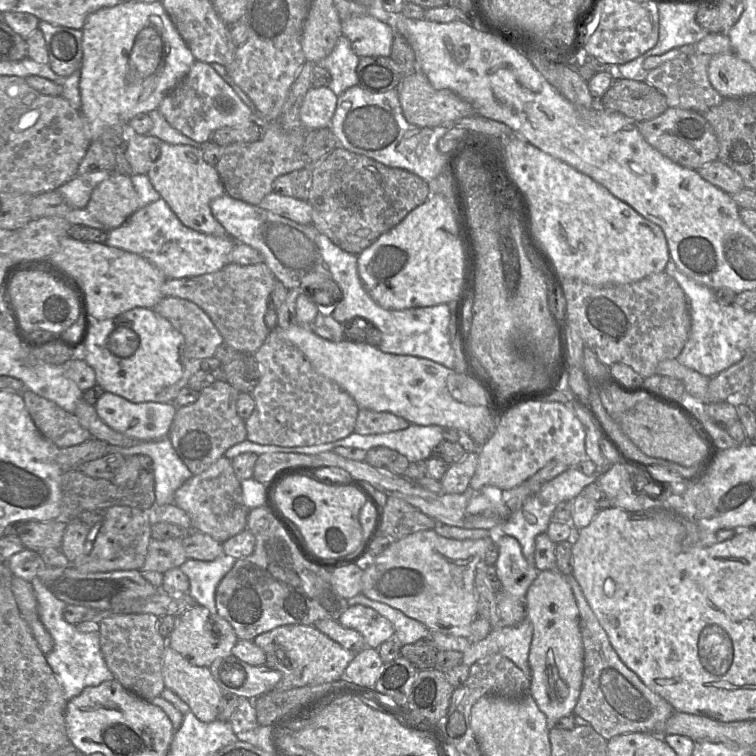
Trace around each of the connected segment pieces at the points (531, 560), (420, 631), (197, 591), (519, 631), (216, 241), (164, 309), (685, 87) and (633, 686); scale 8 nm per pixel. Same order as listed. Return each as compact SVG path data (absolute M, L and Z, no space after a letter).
M570 467L554 479L542 484L534 494L524 501L522 507L500 526L496 534L516 538L521 545L523 556L530 566L535 567L535 539L539 534L547 531L556 506L563 501L573 501L586 486L595 482L605 471L599 470L597 467L597 471L593 475L587 476L575 467Z
M362 593L347 600L349 606L361 604L386 617L393 624L395 638L401 645L412 644L423 638L431 639L431 631L423 623L408 617L398 609L371 600Z
M222 554L215 560L186 560L179 568L189 580L189 595L194 603L216 611L216 589L223 577L232 569L237 559Z
M528 618L516 626L492 629L487 637L471 643L463 653L462 663L470 667L477 660L498 653L510 659L531 680L529 651L532 635L533 626Z
M161 197L139 208L121 226L109 230L105 244L138 254L158 267L167 279L178 279L221 270L229 264L229 254L236 242L229 235L217 237L186 227Z
M164 297L154 311L166 318L185 337L185 356L196 365L205 358L215 356L224 339L208 314L192 301L178 297Z
M708 34L702 40L694 45L694 52L689 55L680 55L679 57L666 61L660 66L647 72L645 82L658 89L666 98L668 107L681 108L703 113L708 109L722 103L723 97L713 88L708 79L708 65L713 56L717 54L728 53L732 51L730 39L727 34Z
M565 575L579 609L580 631L584 648L582 688L573 714L588 721L607 741L626 733L640 732L663 736L665 722L675 711L660 695L648 688L619 658L607 633L589 606L573 575Z

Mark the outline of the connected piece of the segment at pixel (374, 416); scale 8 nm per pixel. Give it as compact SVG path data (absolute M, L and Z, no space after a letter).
M359 408L354 432L360 435L376 435L409 427L411 423L390 412L376 412Z

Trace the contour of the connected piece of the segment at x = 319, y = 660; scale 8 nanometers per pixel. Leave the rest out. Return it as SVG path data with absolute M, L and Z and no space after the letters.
M281 625L257 635L252 641L265 652L265 665L282 674L273 690L338 680L344 676L346 667L355 657L353 651L344 648L314 625Z

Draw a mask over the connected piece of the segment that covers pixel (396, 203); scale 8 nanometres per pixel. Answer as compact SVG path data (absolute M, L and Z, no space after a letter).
M340 146L322 158L318 163L310 164L311 181L307 201L312 206L312 225L322 234L326 235L336 246L342 250L358 255L375 242L382 234L398 225L411 211L425 203L430 197L429 185L418 175L407 170L388 167L366 156L353 153Z

